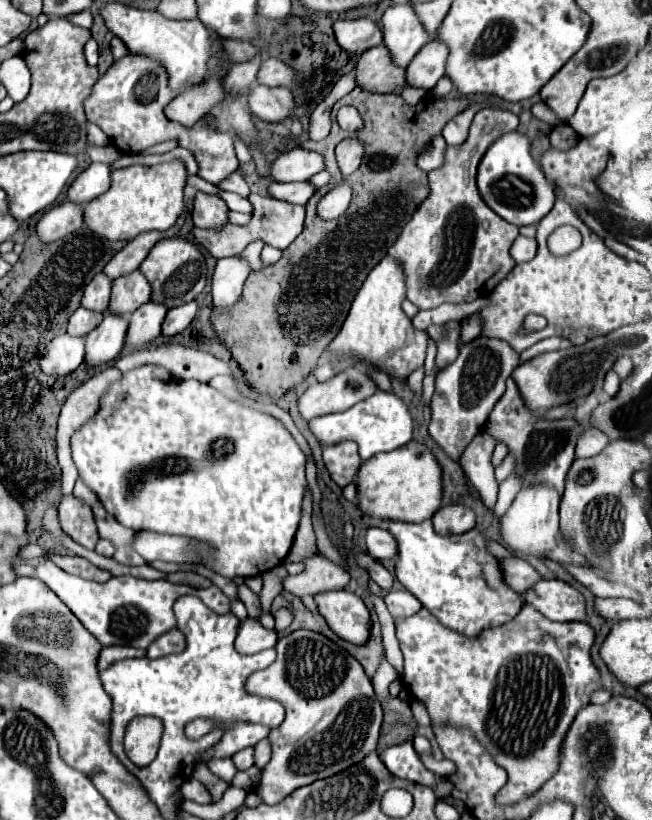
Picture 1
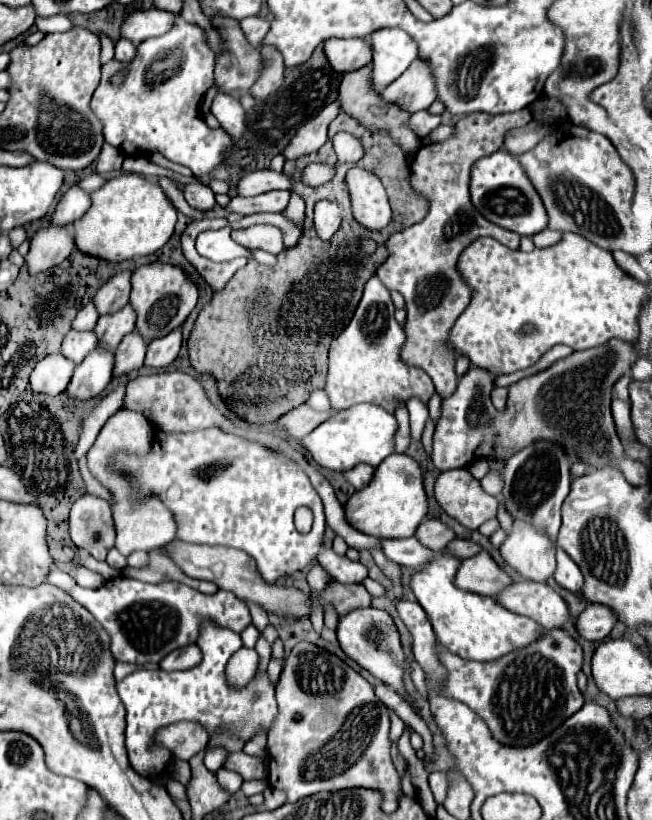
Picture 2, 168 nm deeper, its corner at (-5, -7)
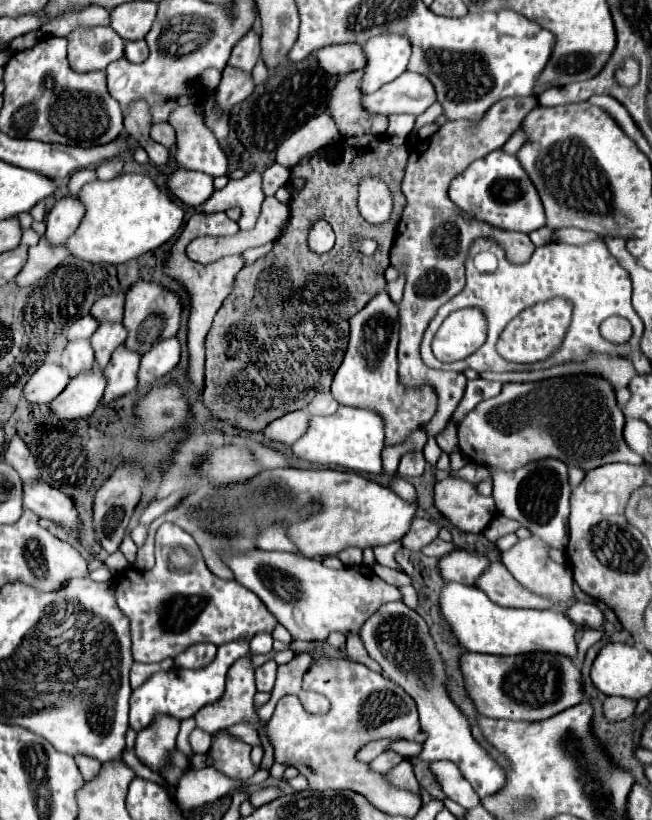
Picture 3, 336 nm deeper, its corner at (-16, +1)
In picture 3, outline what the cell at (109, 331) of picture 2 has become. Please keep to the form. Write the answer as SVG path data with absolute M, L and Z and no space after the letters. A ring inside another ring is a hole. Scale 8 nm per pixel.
M104 325L104 327L98 327L96 333L90 337L90 345L94 349L94 355L96 355L96 365L100 369L104 369L108 365L108 359L112 355L112 351L116 347L120 347L126 339L126 331L122 325Z

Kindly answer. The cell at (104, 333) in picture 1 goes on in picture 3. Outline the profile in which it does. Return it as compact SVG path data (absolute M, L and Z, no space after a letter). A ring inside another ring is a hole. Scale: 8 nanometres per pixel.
M94 367L92 373L78 375L66 385L66 389L50 403L50 413L58 421L86 419L100 405L104 387L106 387L106 379L102 369Z

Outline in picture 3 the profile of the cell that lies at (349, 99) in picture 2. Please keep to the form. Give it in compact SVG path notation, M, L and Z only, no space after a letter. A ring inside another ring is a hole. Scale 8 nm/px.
M352 71L344 75L330 93L328 113L342 137L356 137L364 133L382 135L388 127L388 119L384 115L372 115L360 107L360 79L362 71Z

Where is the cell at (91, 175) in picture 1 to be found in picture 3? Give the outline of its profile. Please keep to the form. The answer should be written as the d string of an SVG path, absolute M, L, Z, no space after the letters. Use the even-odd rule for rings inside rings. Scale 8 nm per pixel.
M70 195L70 197L60 199L52 207L52 211L48 213L48 217L46 217L44 239L52 247L64 245L68 241L68 237L80 225L82 215L84 215L84 207L82 207L82 203L78 203L78 197L76 195Z

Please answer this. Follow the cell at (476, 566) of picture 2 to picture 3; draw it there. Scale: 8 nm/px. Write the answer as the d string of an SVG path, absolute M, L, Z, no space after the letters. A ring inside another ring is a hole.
M454 551L442 559L438 559L438 571L444 581L454 581L454 583L464 583L472 585L480 573L488 567L488 559L480 553L470 553L470 551Z

